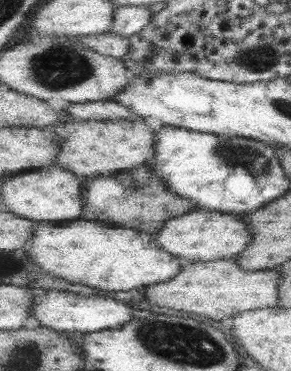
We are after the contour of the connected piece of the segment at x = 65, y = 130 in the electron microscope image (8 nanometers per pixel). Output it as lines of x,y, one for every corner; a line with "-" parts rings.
141,117
135,121
107,122
76,119
59,125
57,134
58,139
62,140
62,148
54,159
54,166
72,171
83,179
131,170
147,164
156,152
156,131

